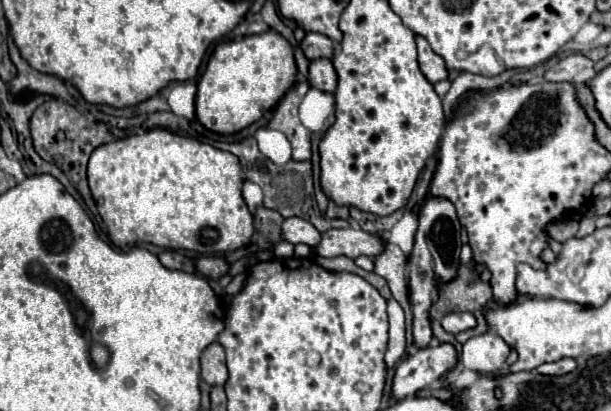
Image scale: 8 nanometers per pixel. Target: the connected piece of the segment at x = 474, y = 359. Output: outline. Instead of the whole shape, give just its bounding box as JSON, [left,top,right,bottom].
[460,332,510,374]

